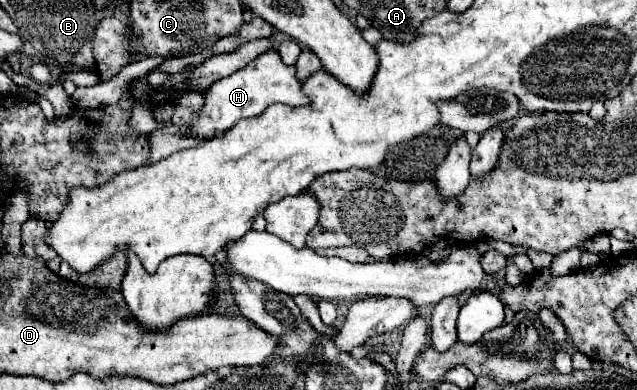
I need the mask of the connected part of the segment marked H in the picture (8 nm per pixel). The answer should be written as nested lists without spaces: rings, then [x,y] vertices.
[[[268,50],[252,60],[244,70],[214,82],[204,92],[204,108],[200,114],[190,108],[176,106],[172,114],[172,124],[176,126],[192,126],[192,134],[198,138],[212,138],[220,132],[230,130],[238,120],[252,118],[262,114],[270,104],[282,102],[288,106],[310,104],[310,98],[302,92],[302,82],[296,78],[296,66],[286,66],[276,50]]]

